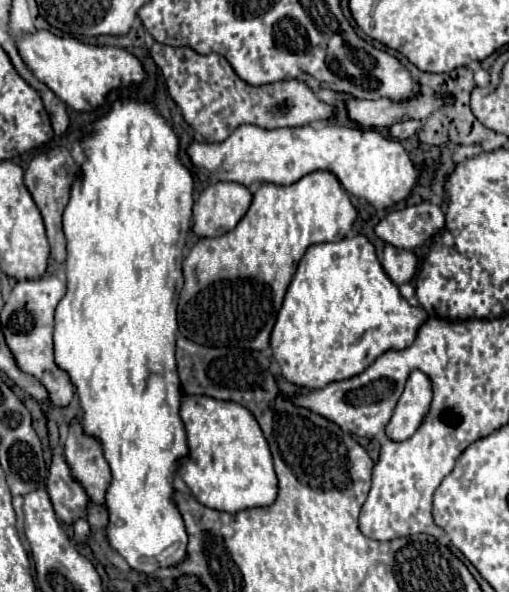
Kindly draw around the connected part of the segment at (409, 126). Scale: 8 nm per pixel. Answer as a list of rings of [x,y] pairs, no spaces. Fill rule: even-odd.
[[[400,122],[400,124],[394,124],[388,130],[388,138],[402,142],[402,140],[414,136],[414,132],[416,132],[418,126],[420,126],[420,122]]]

